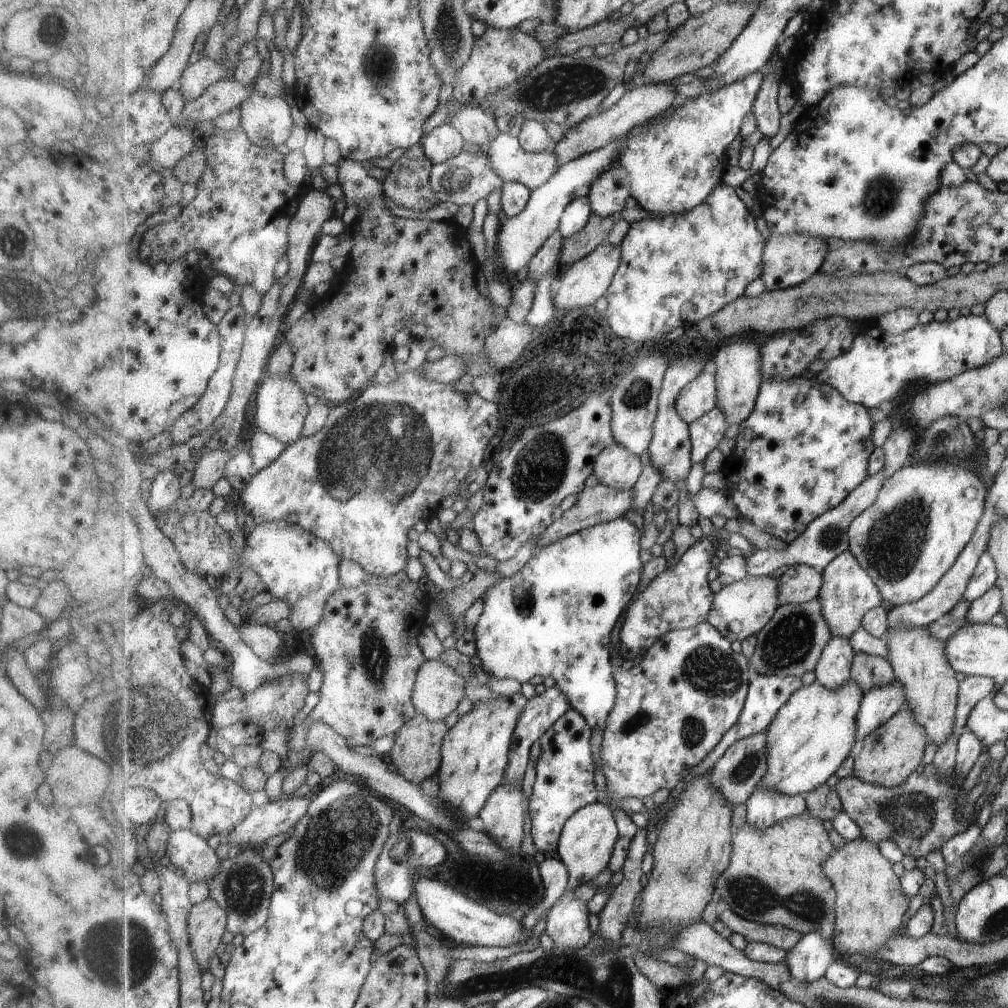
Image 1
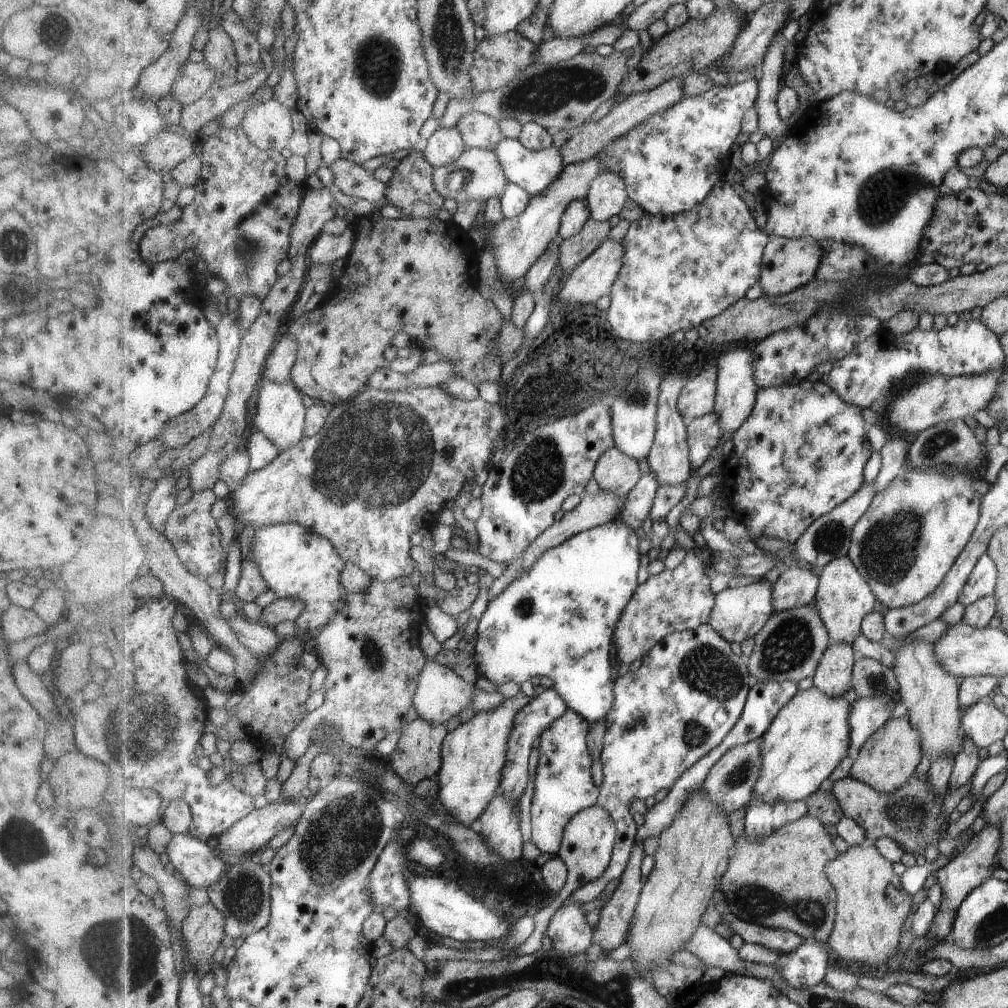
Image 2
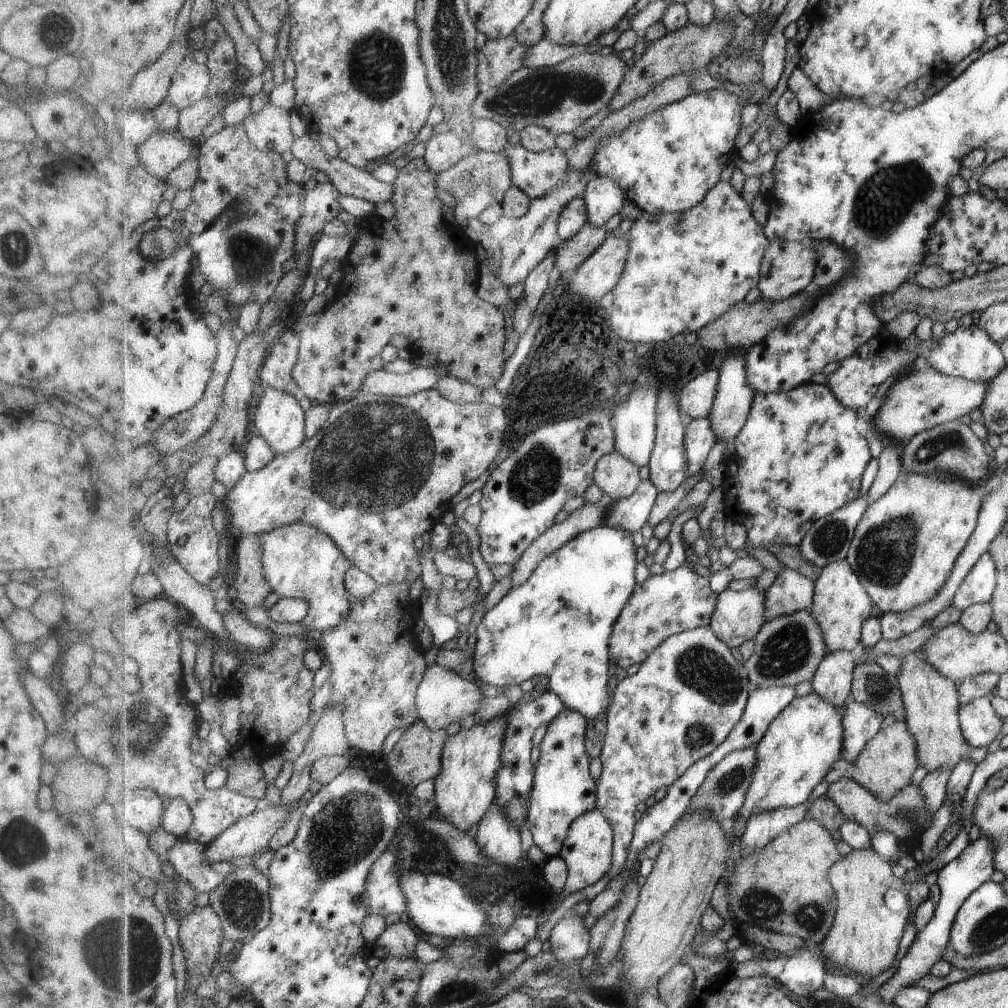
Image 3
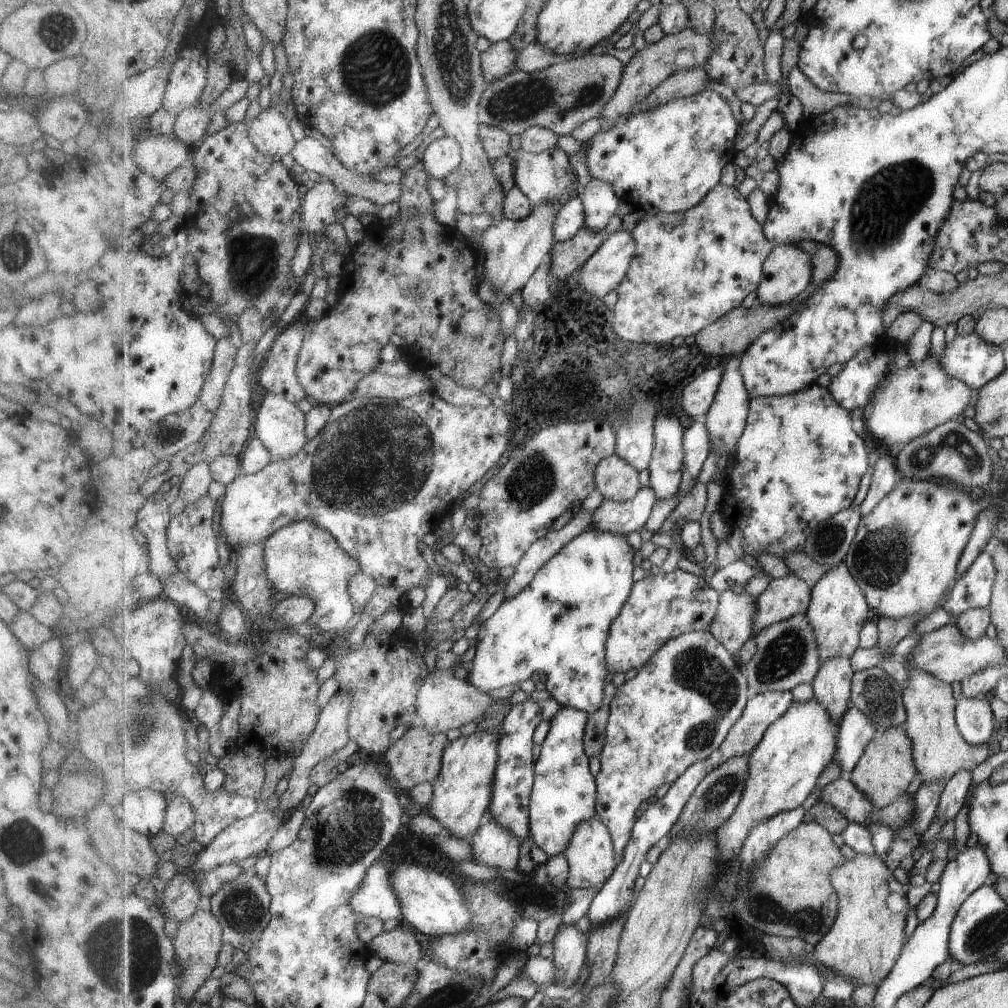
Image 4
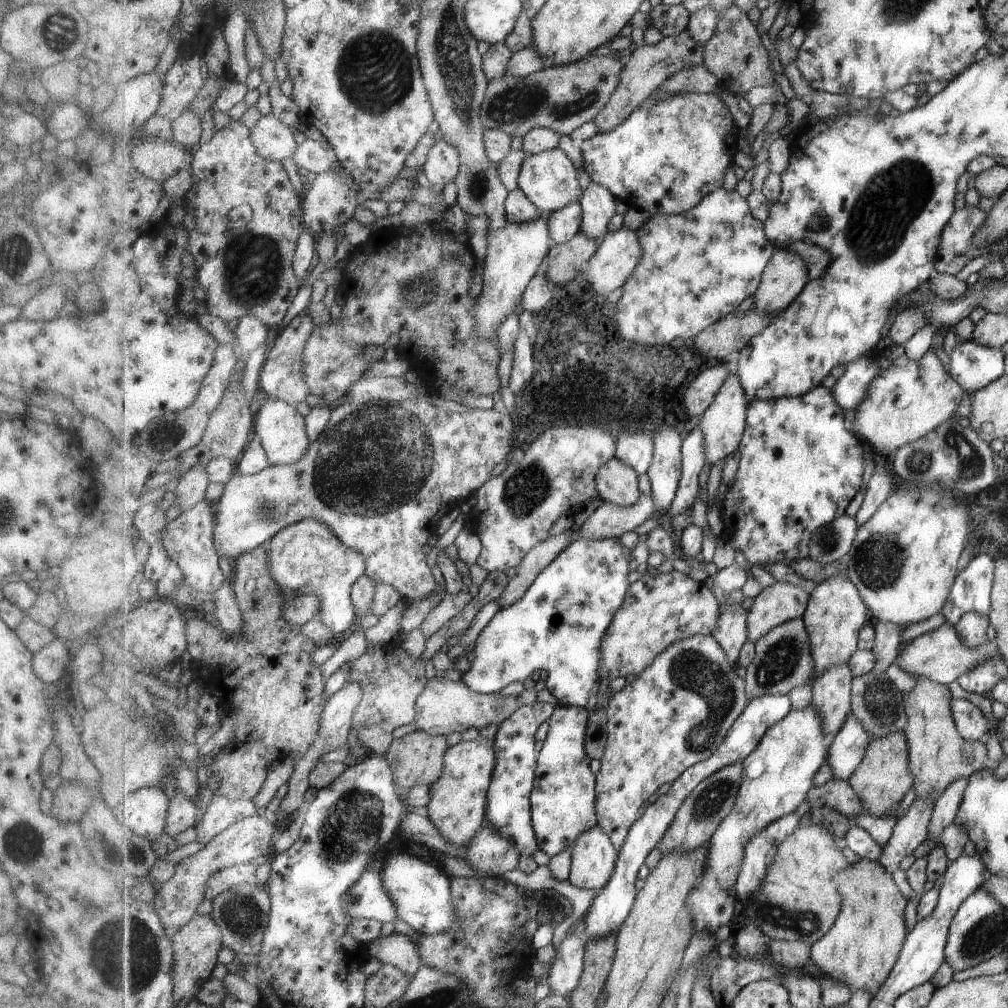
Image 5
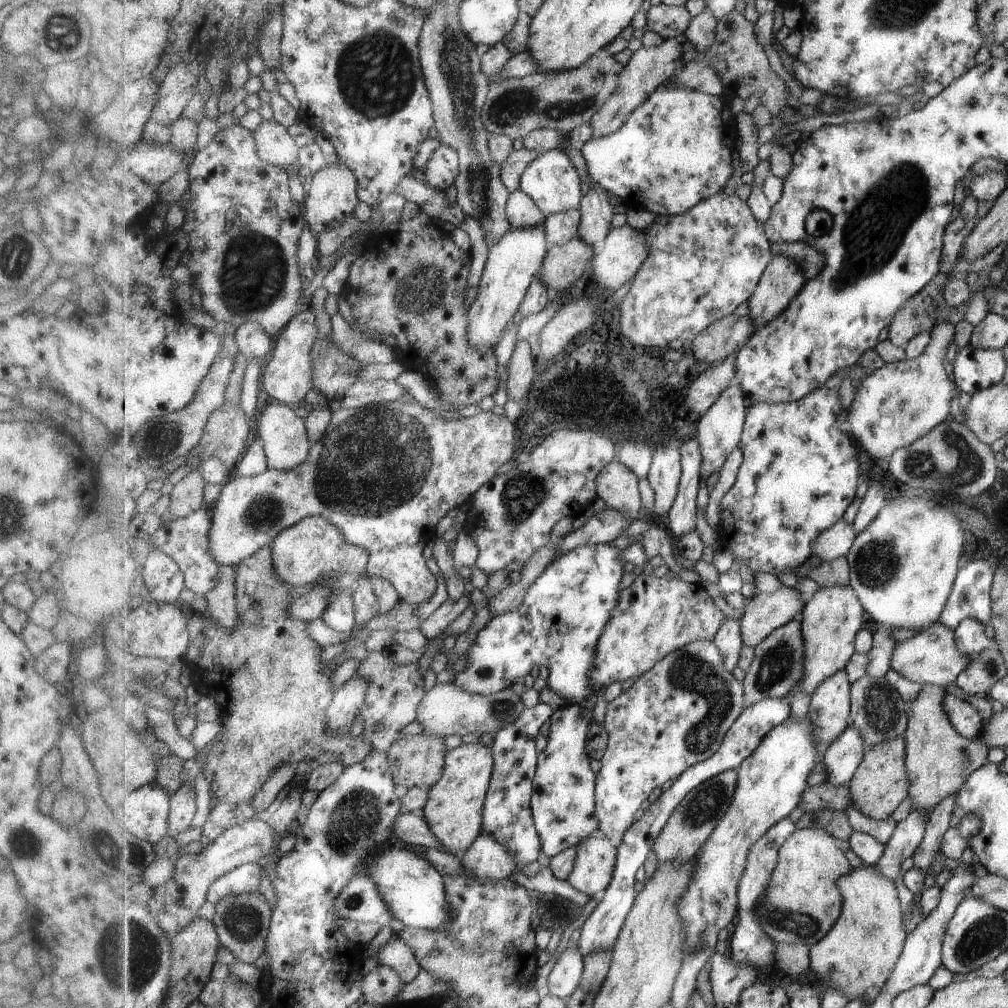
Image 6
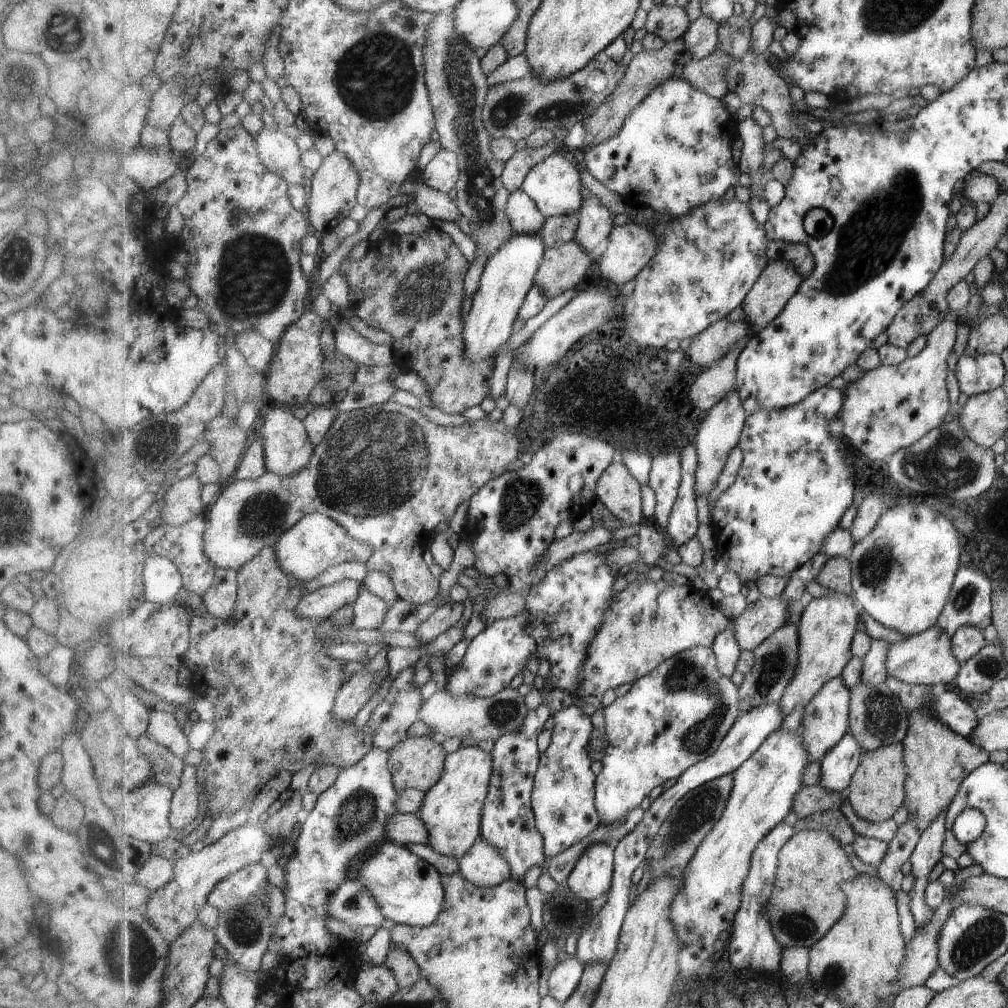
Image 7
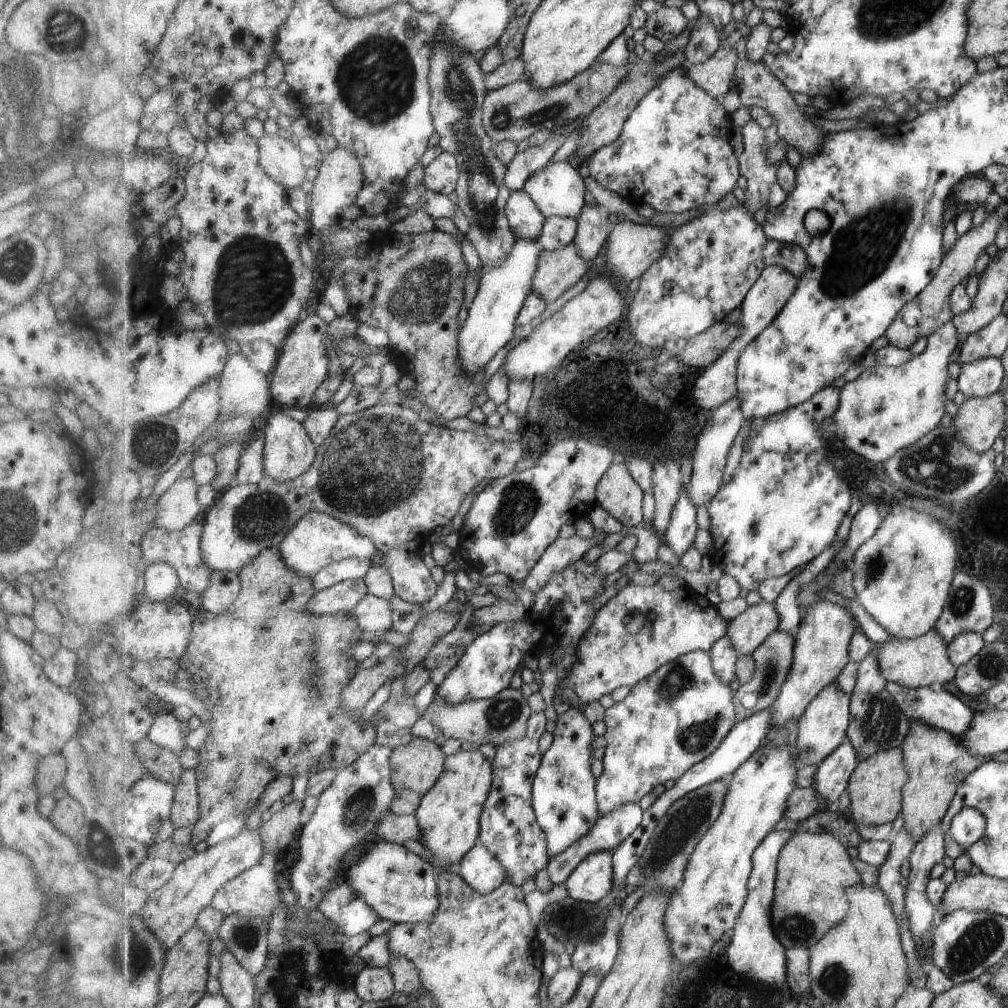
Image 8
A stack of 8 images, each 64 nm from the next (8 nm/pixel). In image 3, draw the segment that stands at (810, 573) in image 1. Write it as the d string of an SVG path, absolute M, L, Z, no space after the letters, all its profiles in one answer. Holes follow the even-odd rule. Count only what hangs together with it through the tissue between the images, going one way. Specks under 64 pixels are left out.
M785 567L767 588L767 612L765 622L789 616L802 610L810 610L815 597L816 582L805 574Z

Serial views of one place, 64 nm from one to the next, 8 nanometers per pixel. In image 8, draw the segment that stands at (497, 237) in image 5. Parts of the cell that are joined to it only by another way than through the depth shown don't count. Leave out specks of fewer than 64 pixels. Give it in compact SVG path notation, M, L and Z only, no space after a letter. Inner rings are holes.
M517 239L513 250L491 266L481 277L477 296L468 310L468 316L459 334L459 359L464 370L475 375L495 358L495 354L515 338L515 326L521 309L533 291L533 278L544 252L538 240Z

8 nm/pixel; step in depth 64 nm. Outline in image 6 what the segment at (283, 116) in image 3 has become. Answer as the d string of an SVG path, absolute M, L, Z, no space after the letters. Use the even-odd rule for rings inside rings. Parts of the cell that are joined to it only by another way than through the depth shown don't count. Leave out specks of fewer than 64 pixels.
M274 119L264 120L254 134L259 155L265 162L281 166L286 171L295 168L295 172L298 172L297 154L300 147L295 144L295 138L289 134L287 127Z

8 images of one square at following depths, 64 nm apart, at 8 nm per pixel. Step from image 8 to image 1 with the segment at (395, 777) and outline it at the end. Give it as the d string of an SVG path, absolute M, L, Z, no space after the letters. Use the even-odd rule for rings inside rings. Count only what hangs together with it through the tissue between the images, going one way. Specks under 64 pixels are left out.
M418 714L409 720L403 728L396 732L394 745L391 749L390 757L396 772L415 784L421 784L426 778L437 775L442 761L444 738L448 736L448 732L449 728L443 720L431 722L423 714Z

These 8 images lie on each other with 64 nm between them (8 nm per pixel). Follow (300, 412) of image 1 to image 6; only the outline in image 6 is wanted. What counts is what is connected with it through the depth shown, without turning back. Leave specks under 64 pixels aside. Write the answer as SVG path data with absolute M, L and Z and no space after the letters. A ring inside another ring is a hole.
M263 398L256 416L258 435L265 442L265 452L269 469L282 471L293 470L305 464L311 456L312 441L308 435L308 427L304 418L294 410L294 406L283 404L272 399Z

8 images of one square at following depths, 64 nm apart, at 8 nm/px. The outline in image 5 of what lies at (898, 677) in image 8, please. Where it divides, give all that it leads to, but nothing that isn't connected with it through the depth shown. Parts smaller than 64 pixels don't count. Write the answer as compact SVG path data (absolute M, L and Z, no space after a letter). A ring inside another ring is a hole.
M945 623L939 628L935 628L927 634L923 634L908 642L906 646L900 648L895 664L899 664L905 672L914 674L915 678L929 678L937 684L951 684L963 674L967 674L973 668L977 668L981 662L991 660L995 656L1000 656L1000 650L995 641L983 644L981 648L969 648L963 644L961 635L957 634L956 626Z

